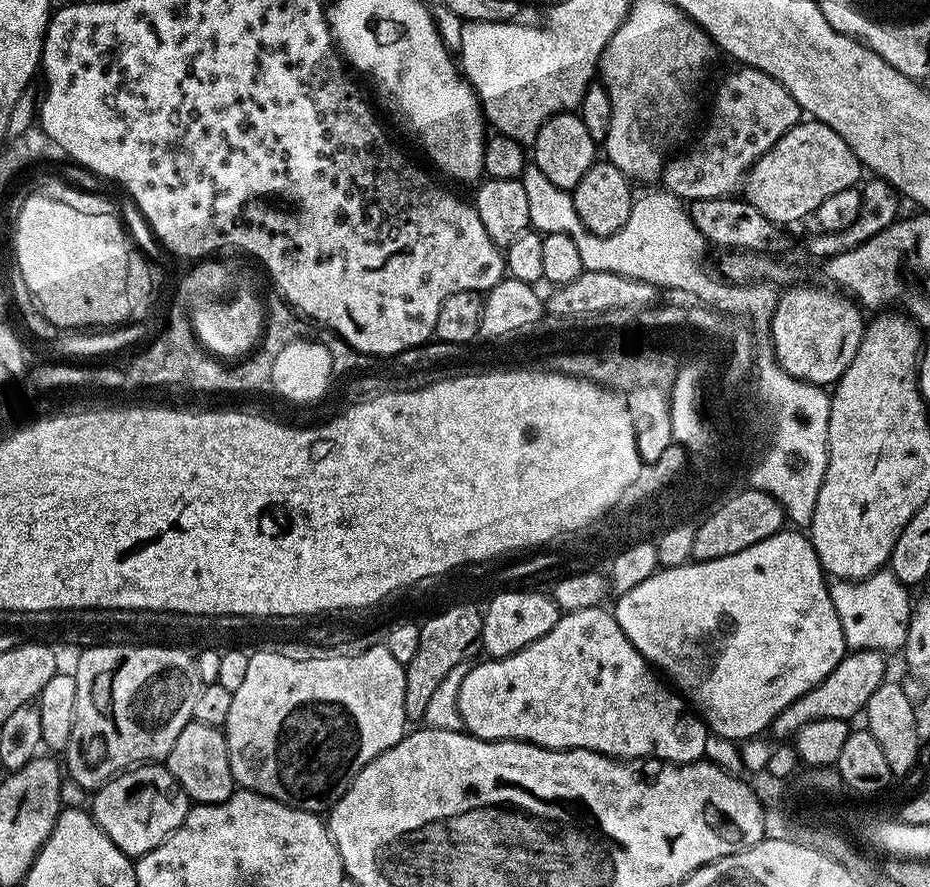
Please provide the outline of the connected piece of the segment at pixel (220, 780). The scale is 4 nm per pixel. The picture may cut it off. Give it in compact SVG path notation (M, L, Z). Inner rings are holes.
M188 723L178 734L170 754L166 757L166 767L180 788L188 795L189 801L198 804L221 804L233 794L234 781L228 765L228 739L223 731L211 728L209 724Z

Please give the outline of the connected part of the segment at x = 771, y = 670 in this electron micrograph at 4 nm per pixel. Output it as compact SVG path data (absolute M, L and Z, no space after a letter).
M791 530L779 532L738 554L730 554L720 560L697 560L677 568L660 568L653 572L650 578L638 582L638 586L634 586L628 592L619 593L615 597L617 600L614 615L618 626L622 626L626 638L630 638L632 645L648 659L649 664L657 669L665 668L676 679L675 687L684 688L683 695L696 700L697 706L704 711L702 716L709 729L724 739L743 742L752 737L759 737L783 708L790 706L795 700L799 700L802 694L821 684L836 669L838 662L846 658L842 622L834 610L834 602L828 593L829 581L826 579L826 573L820 567L820 560L816 556L811 539L805 533L804 536L800 533L803 531L792 531L796 532Z

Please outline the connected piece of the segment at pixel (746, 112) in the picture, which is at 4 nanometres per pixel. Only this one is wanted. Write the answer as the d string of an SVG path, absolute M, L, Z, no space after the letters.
M736 66L717 86L708 125L697 138L696 145L685 156L673 155L664 165L663 191L672 192L685 202L731 197L739 193L754 161L762 158L778 138L785 136L801 120L798 102L794 102L786 86L757 68Z

